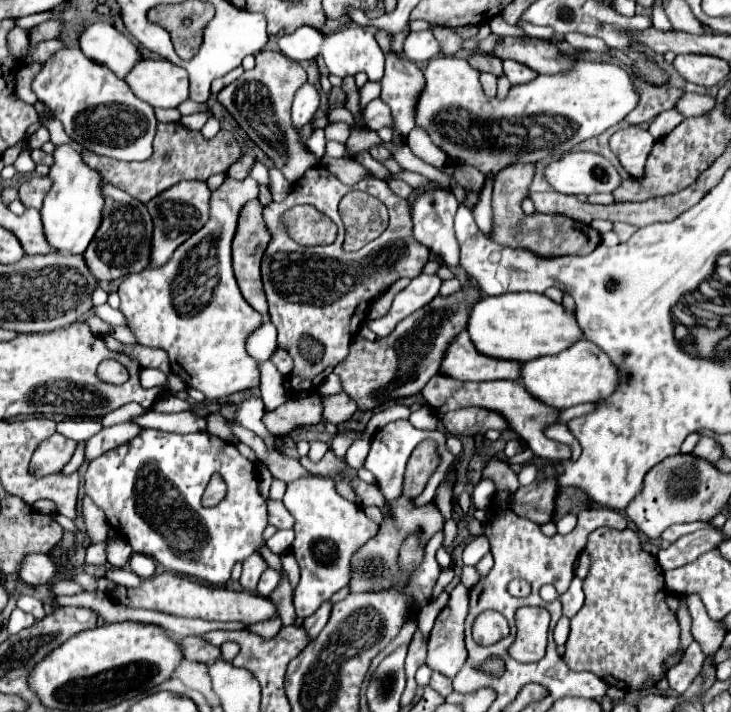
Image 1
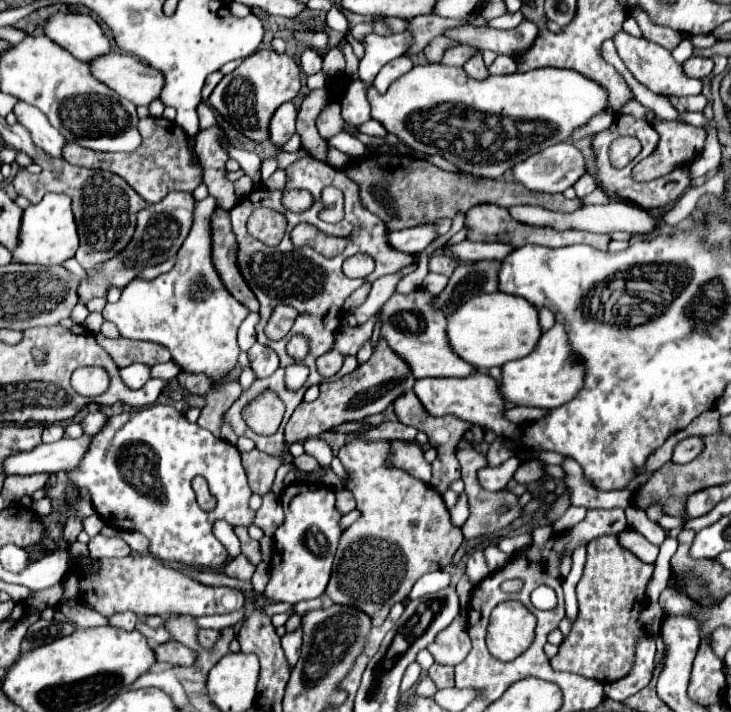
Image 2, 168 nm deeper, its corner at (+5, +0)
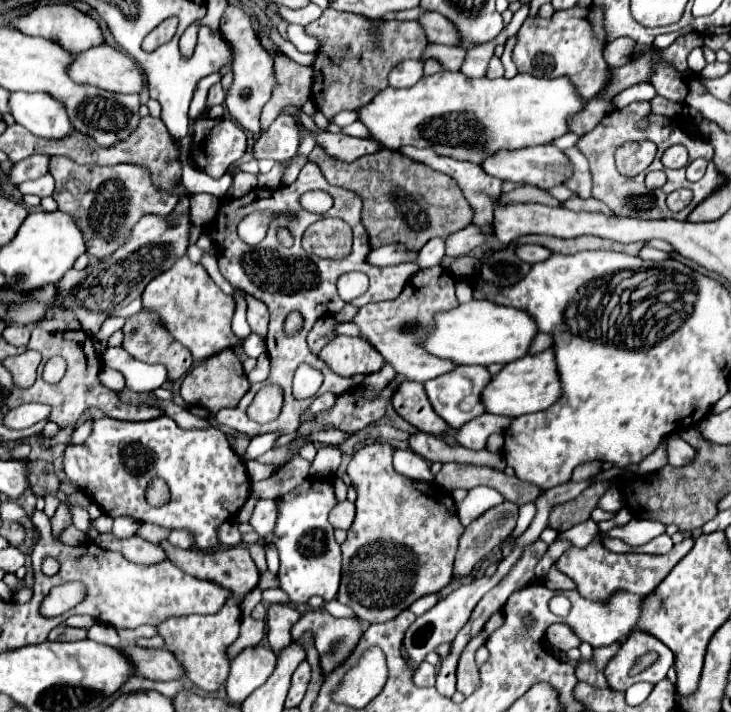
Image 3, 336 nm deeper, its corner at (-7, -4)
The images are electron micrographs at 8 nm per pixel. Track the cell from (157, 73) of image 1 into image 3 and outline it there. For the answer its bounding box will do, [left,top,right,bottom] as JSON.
[70,44,144,94]

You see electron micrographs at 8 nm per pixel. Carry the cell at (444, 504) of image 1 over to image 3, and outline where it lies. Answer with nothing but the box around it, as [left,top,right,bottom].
[392,380,450,436]

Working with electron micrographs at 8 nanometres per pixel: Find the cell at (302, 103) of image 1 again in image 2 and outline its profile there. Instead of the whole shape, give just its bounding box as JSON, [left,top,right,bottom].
[268,102,298,146]

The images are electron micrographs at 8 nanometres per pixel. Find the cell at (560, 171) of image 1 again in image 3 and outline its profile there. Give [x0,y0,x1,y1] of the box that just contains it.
[482,144,574,190]

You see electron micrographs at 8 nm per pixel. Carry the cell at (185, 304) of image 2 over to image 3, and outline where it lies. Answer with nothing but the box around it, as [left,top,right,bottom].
[142,256,244,362]

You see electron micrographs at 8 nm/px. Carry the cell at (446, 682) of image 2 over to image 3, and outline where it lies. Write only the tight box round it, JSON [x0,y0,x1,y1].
[456,630,488,696]

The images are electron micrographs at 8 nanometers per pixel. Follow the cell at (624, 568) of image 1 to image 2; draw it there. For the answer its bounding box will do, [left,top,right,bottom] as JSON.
[550,536,654,684]

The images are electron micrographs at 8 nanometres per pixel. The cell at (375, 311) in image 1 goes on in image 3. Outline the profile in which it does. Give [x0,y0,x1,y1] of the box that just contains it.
[318,336,384,376]

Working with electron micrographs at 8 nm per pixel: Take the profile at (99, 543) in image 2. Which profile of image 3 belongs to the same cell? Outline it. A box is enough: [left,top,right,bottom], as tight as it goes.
[112,518,140,540]

